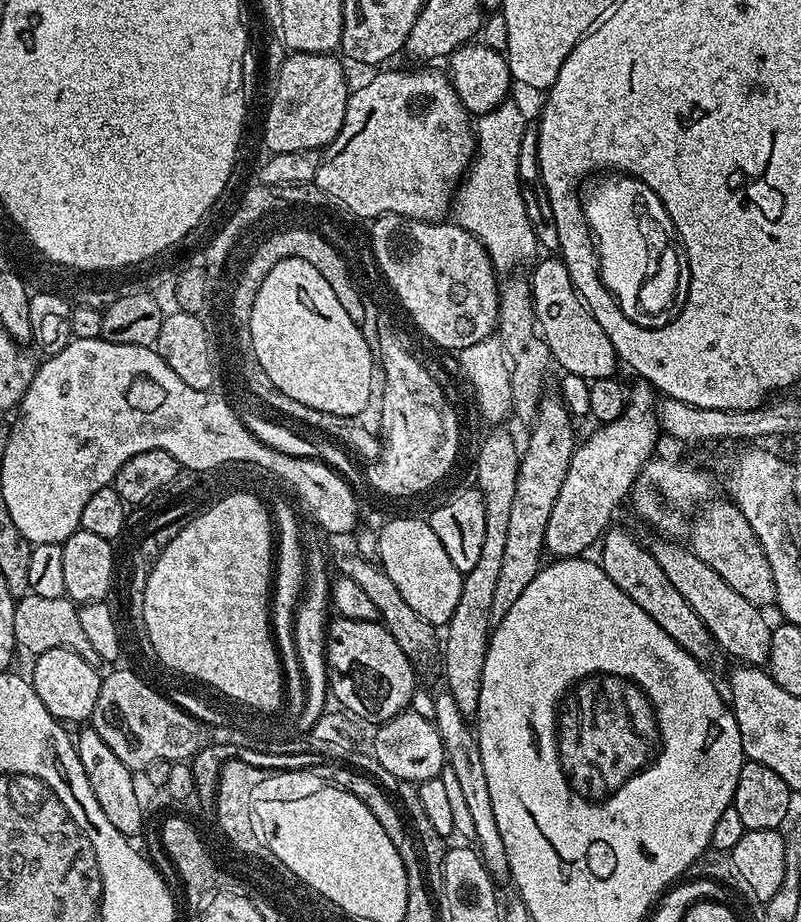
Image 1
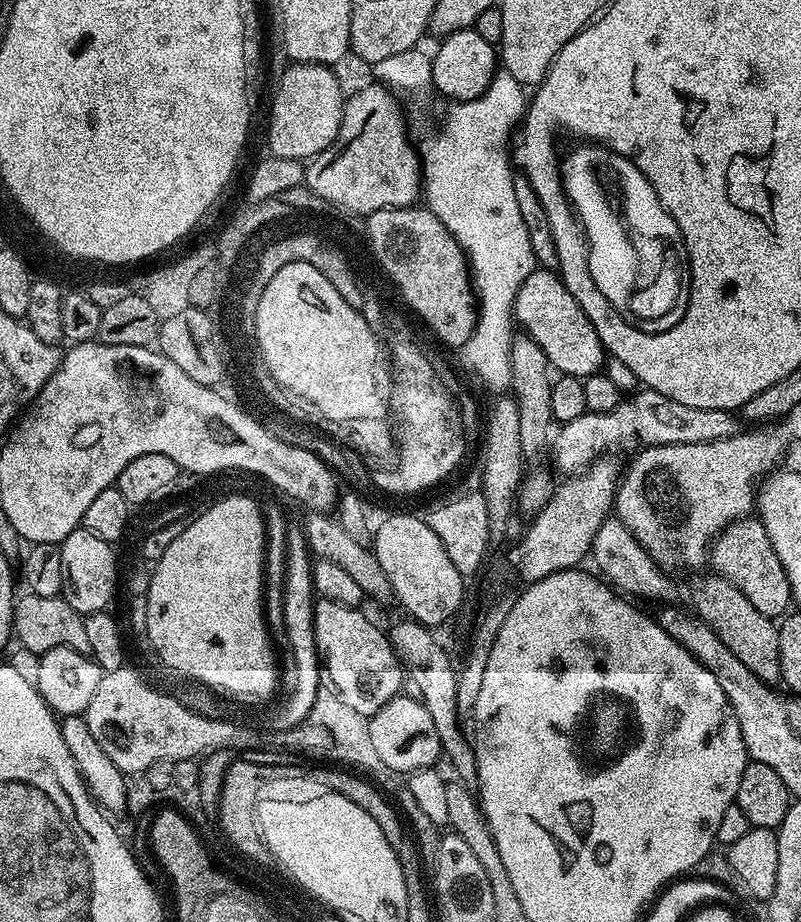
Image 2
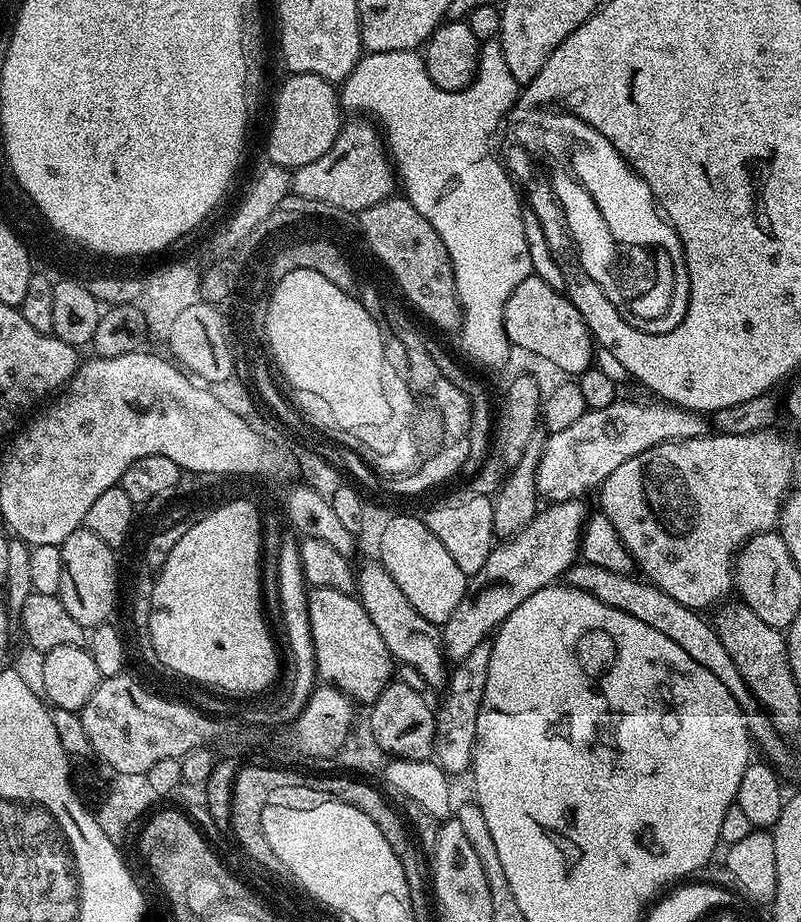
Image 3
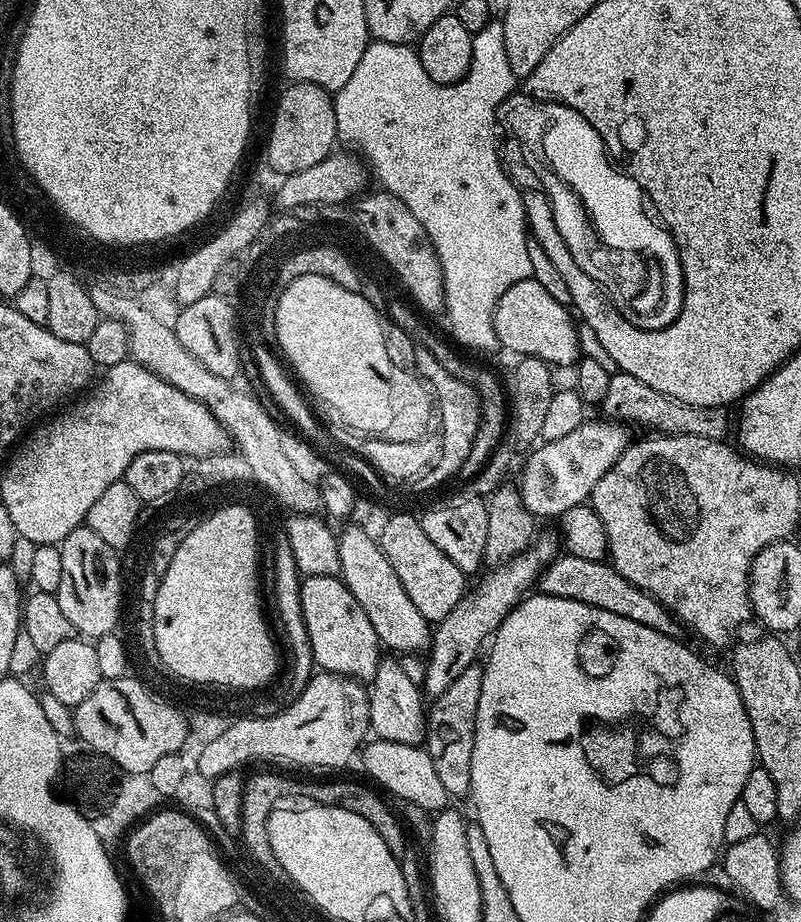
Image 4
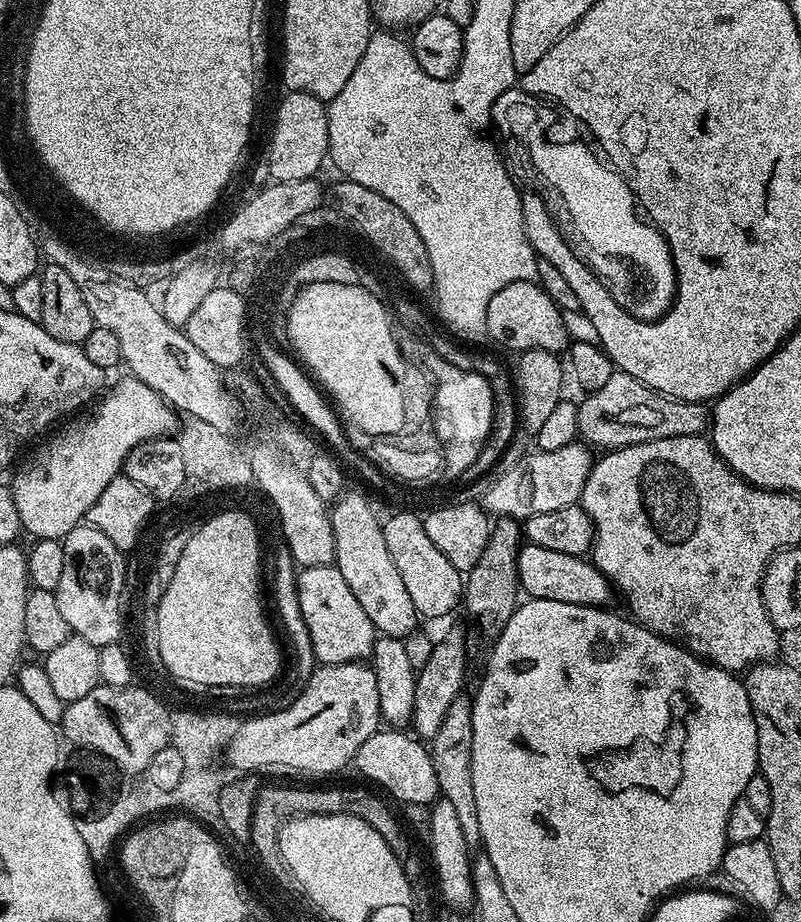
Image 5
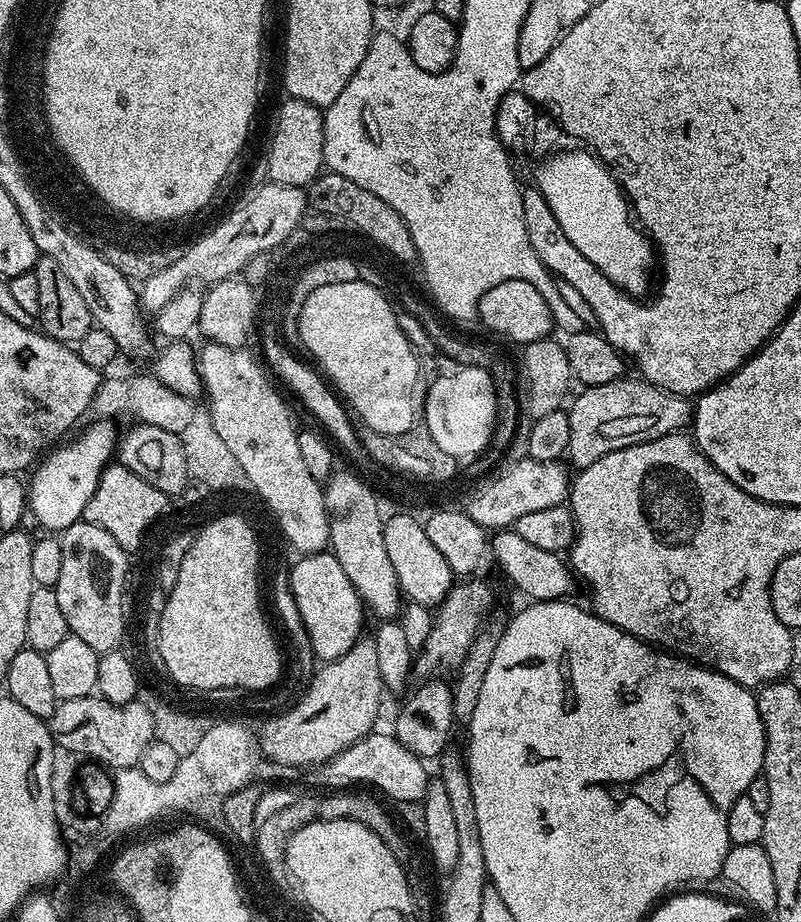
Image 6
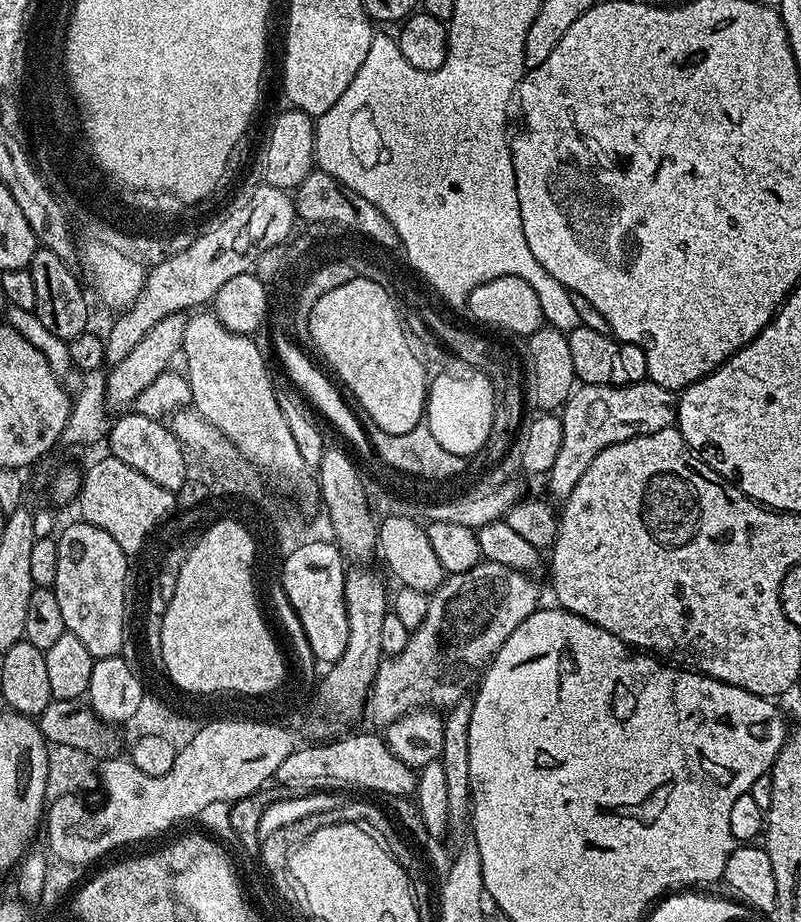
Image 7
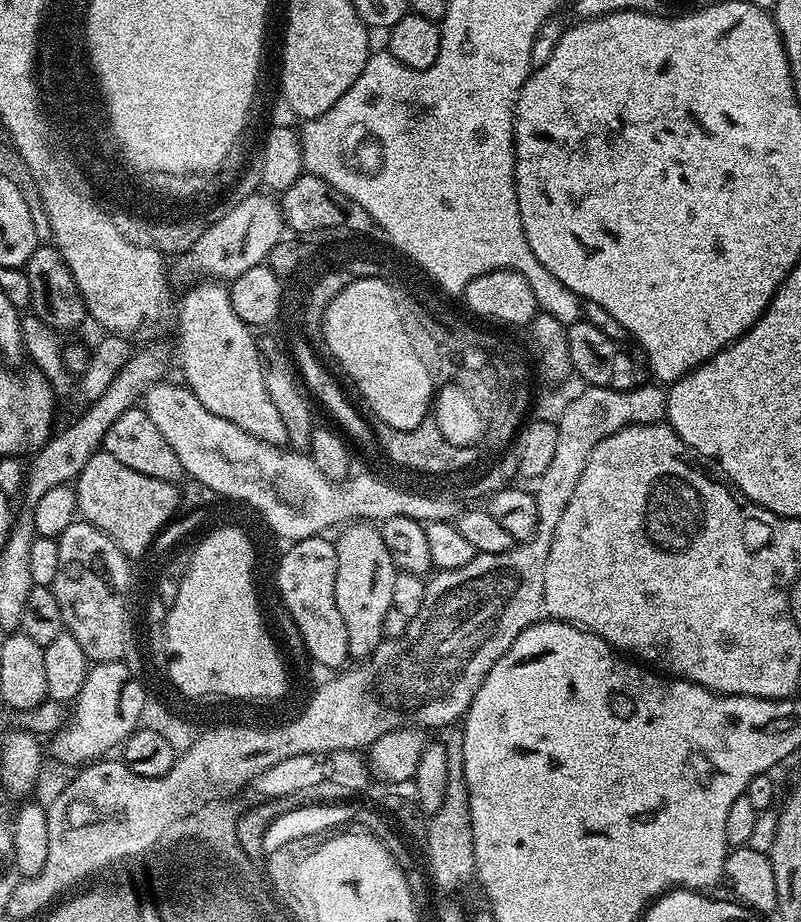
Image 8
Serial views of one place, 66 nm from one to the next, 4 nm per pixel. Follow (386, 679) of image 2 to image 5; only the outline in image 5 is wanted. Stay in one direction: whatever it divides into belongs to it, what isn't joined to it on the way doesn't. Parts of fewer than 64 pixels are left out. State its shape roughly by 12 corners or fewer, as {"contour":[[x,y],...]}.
{"contour":[[335,566],[296,593],[320,664],[371,657],[377,630]]}

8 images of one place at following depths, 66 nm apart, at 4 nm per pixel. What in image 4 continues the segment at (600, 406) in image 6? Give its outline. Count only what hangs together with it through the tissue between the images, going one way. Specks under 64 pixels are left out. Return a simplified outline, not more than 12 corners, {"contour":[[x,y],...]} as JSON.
{"contour":[[612,373],[602,411],[666,436],[727,441],[727,407],[683,404]]}

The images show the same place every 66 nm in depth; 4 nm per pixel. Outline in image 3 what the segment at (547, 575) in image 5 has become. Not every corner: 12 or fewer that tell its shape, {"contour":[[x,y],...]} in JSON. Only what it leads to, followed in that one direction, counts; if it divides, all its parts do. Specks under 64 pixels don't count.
{"contour":[[577,562],[566,580],[646,622],[740,703],[752,691],[715,627],[643,578]]}

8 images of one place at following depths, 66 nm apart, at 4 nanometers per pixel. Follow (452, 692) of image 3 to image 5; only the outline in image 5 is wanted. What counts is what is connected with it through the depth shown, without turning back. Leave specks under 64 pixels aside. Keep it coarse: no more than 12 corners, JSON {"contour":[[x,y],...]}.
{"contour":[[472,700],[450,702],[430,751],[440,796],[469,849],[481,847]]}

